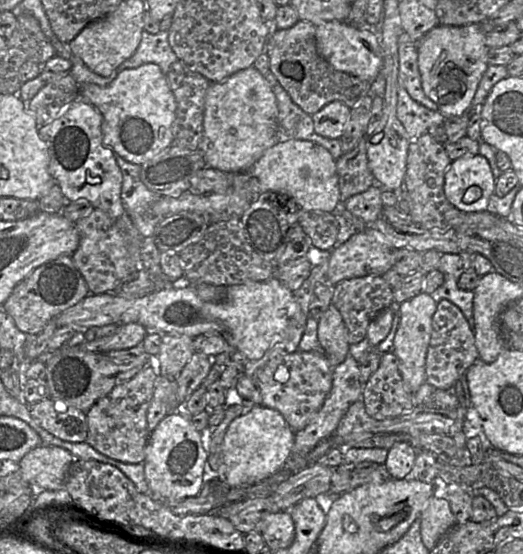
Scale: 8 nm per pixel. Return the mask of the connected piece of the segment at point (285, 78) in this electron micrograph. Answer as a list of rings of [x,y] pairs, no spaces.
[[[301,20],[288,29],[278,29],[266,42],[270,72],[292,101],[309,115],[315,114],[332,101],[340,101],[353,108],[369,95],[371,83],[336,70],[318,53],[315,33],[316,25]]]

